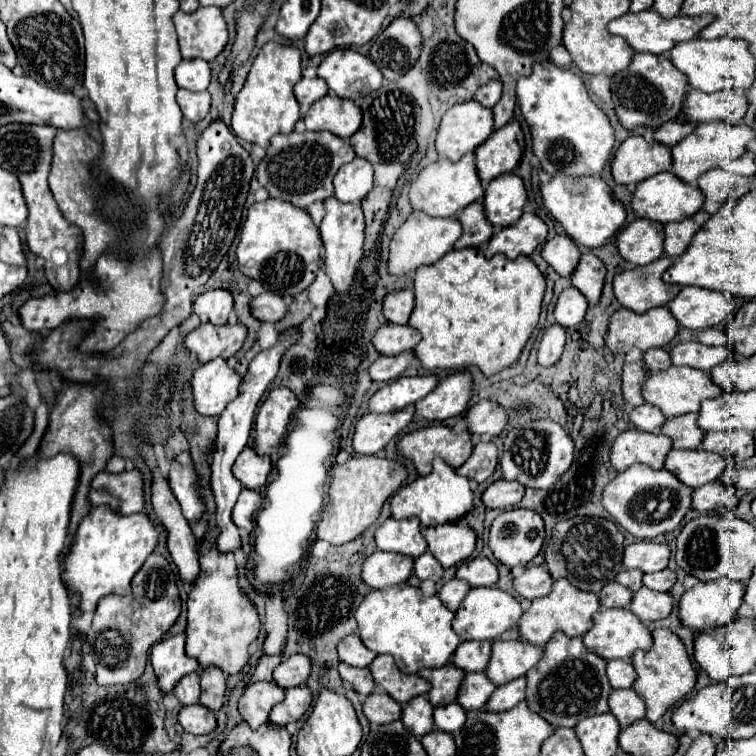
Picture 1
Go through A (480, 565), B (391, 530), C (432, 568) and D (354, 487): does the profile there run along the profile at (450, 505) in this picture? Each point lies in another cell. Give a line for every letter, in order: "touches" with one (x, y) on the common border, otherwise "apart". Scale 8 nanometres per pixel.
A: apart
B: touches (408, 517)
C: apart
D: touches (396, 490)

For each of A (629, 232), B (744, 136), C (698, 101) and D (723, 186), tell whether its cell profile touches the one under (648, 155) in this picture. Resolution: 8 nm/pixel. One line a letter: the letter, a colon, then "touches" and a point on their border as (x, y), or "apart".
A: apart
B: touches (671, 159)
C: apart
D: apart

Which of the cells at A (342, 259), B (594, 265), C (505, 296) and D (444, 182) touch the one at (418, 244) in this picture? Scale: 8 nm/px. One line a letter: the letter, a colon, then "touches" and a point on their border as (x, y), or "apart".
A: apart
B: apart
C: touches (435, 261)
D: touches (434, 215)

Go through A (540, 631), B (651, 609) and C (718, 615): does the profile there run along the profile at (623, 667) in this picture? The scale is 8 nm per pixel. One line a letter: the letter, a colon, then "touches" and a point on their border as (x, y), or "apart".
A: apart
B: apart
C: apart

